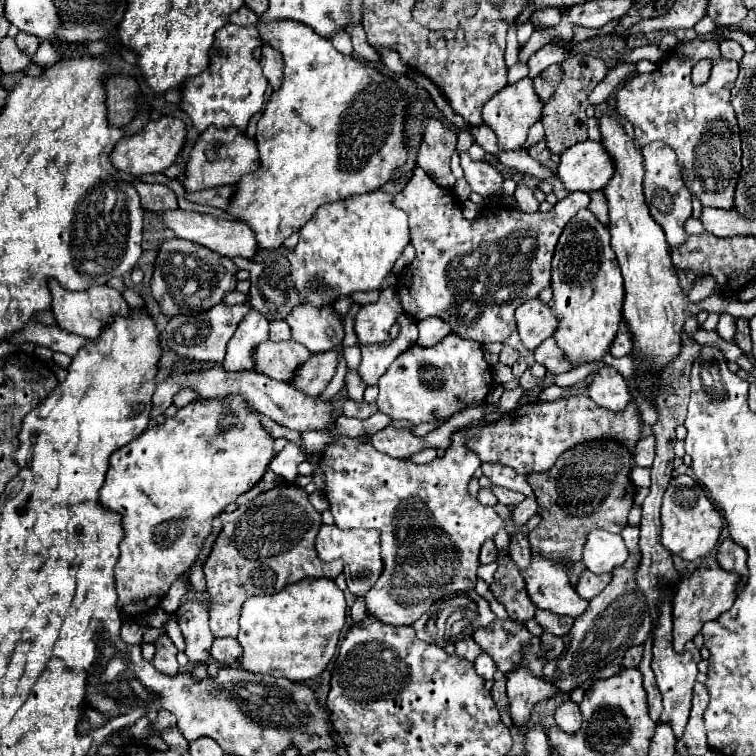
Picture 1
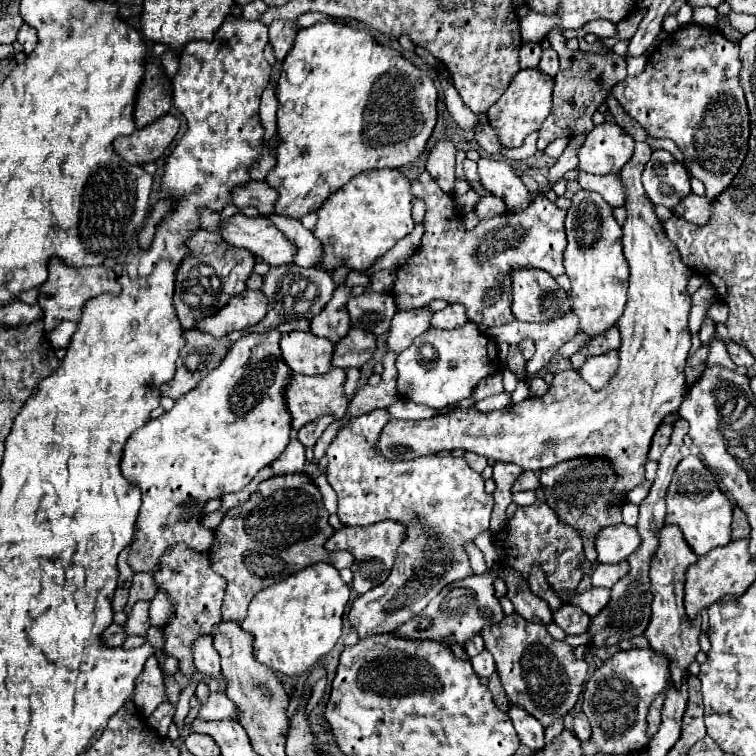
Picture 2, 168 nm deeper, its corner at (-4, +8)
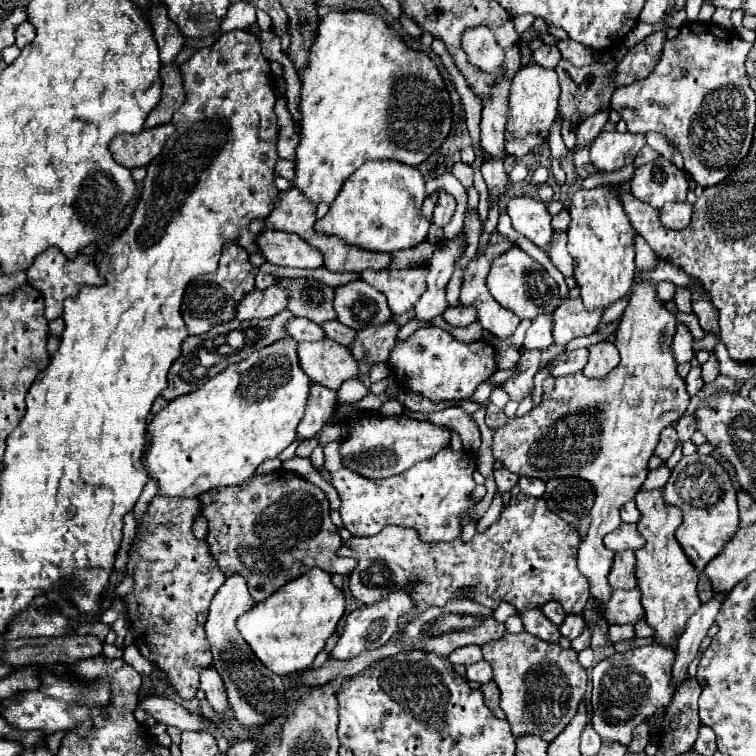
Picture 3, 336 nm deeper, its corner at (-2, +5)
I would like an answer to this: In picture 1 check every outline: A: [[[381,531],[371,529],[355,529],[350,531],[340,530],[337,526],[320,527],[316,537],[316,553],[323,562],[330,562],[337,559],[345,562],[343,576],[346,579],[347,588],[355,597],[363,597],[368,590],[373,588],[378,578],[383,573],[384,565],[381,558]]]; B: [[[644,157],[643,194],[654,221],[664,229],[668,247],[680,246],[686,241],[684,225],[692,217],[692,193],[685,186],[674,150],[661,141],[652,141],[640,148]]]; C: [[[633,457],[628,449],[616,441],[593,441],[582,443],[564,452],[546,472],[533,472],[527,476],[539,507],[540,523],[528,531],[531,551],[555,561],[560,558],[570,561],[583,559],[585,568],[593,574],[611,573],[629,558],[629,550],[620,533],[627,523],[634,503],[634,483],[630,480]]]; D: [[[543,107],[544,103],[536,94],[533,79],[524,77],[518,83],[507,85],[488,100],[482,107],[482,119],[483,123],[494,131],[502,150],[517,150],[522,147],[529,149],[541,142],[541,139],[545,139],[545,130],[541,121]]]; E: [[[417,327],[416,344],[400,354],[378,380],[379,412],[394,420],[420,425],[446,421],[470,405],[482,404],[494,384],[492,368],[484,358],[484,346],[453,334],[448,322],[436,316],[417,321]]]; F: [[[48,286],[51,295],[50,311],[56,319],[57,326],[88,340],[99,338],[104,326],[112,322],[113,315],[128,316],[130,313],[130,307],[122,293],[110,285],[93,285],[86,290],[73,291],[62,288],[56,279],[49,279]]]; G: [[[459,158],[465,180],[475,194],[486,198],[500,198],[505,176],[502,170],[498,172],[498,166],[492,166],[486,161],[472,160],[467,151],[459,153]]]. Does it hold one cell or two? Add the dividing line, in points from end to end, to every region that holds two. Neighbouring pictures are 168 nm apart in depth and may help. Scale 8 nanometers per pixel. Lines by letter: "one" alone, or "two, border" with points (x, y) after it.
A: one
B: one
C: two, border (619, 533), (595, 528), (586, 538), (582, 548), (582, 558)
D: two, border (540, 121), (536, 121), (529, 128), (523, 147)
E: two, border (451, 333), (448, 333), (432, 345), (416, 344)
F: one
G: one

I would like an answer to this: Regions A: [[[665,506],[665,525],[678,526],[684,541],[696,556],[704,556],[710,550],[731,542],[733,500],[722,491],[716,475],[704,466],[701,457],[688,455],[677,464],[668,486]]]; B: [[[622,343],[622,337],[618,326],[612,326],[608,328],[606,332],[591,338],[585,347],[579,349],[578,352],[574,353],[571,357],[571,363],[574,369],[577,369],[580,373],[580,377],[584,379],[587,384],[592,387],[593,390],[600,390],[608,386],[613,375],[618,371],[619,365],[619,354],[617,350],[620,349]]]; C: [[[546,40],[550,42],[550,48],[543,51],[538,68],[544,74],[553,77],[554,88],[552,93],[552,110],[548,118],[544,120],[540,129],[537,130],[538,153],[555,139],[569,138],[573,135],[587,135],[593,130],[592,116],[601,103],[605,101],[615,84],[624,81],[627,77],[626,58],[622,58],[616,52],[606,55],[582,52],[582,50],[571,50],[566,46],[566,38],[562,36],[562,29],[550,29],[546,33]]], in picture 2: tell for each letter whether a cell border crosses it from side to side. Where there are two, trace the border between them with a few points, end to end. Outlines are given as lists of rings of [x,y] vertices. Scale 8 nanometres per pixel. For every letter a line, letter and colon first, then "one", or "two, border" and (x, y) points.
A: one
B: two, border (616, 350), (609, 349), (604, 353), (591, 355), (577, 369)
C: two, border (550, 47), (558, 57), (558, 69), (552, 76)

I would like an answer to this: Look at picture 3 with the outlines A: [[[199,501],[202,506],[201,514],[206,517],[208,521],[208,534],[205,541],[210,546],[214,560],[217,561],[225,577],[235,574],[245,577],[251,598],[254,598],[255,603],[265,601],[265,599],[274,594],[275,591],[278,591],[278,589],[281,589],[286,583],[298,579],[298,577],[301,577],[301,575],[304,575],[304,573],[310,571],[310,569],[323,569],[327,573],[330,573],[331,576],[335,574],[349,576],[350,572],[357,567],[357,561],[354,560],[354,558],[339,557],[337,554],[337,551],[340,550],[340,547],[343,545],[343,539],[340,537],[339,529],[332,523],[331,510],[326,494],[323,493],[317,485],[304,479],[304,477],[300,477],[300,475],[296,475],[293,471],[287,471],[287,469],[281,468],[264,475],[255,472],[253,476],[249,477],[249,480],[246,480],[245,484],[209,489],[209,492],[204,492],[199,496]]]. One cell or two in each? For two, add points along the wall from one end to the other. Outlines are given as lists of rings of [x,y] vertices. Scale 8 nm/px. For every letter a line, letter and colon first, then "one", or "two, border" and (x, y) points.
A: one

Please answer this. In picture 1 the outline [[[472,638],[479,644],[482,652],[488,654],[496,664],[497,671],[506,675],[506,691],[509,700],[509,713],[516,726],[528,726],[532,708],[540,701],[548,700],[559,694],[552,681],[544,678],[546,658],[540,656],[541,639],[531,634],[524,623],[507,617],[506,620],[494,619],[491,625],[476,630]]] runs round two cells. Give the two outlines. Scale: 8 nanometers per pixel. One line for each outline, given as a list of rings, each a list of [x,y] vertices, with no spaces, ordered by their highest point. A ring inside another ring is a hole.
[[[509,617],[506,620],[494,619],[491,625],[476,630],[472,638],[479,644],[482,652],[493,659],[497,671],[501,674],[507,675],[510,671],[525,669],[535,678],[545,679],[542,670],[546,665],[546,658],[540,656],[540,646],[543,643],[538,636],[528,632],[524,623],[516,622]]]
[[[517,669],[506,675],[509,713],[516,726],[528,726],[532,708],[540,701],[559,694],[552,681],[535,678],[529,670]]]

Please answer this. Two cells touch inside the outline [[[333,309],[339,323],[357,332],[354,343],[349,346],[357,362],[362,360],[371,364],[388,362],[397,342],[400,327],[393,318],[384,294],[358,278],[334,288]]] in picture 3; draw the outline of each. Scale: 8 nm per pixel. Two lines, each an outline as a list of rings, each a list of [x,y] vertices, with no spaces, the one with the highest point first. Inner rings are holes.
[[[359,278],[334,288],[333,309],[337,321],[356,332],[393,318],[386,296]]]
[[[391,318],[385,324],[368,325],[357,332],[354,343],[349,346],[352,355],[358,361],[371,364],[388,362],[391,351],[397,342],[400,327]]]

